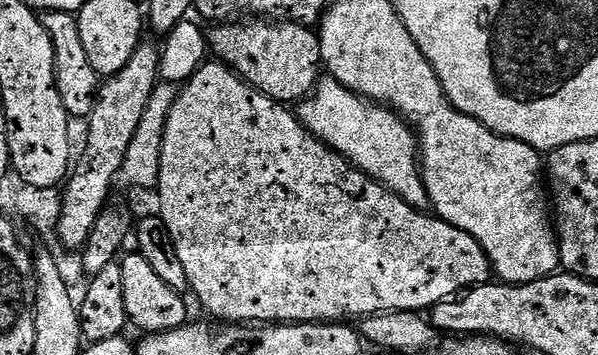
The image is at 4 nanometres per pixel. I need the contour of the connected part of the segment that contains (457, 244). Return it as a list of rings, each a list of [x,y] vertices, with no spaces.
[[[218,62],[204,63],[202,68],[198,68],[191,79],[179,88],[179,96],[173,102],[173,110],[169,110],[169,118],[165,122],[165,134],[163,135],[163,145],[161,146],[161,158],[159,159],[159,182],[157,193],[159,192],[158,215],[162,216],[165,226],[169,230],[169,238],[173,238],[173,246],[177,246],[177,258],[181,258],[181,266],[185,266],[185,278],[190,291],[195,291],[195,296],[199,299],[199,304],[208,312],[211,317],[219,322],[229,324],[300,324],[301,322],[347,322],[354,318],[372,316],[378,312],[417,312],[426,313],[434,304],[439,304],[442,300],[450,300],[451,297],[459,295],[460,292],[466,292],[469,288],[476,288],[478,284],[486,284],[492,279],[493,273],[491,263],[485,254],[485,250],[465,230],[457,230],[449,222],[440,220],[434,214],[428,214],[426,211],[414,208],[411,204],[406,204],[398,194],[390,192],[383,184],[368,176],[366,172],[350,164],[346,158],[339,152],[334,152],[327,144],[321,143],[312,132],[307,131],[307,127],[299,120],[298,115],[290,107],[284,106],[273,98],[269,98],[264,92],[258,92],[253,85],[247,84],[241,77],[235,73],[226,64]]]

